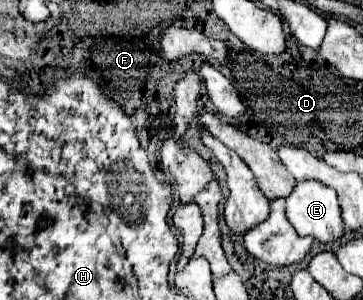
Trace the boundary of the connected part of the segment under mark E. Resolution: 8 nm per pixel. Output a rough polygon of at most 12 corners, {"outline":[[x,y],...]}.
{"outline":[[317,180],[297,182],[287,218],[299,236],[323,244],[345,224],[337,194]]}

